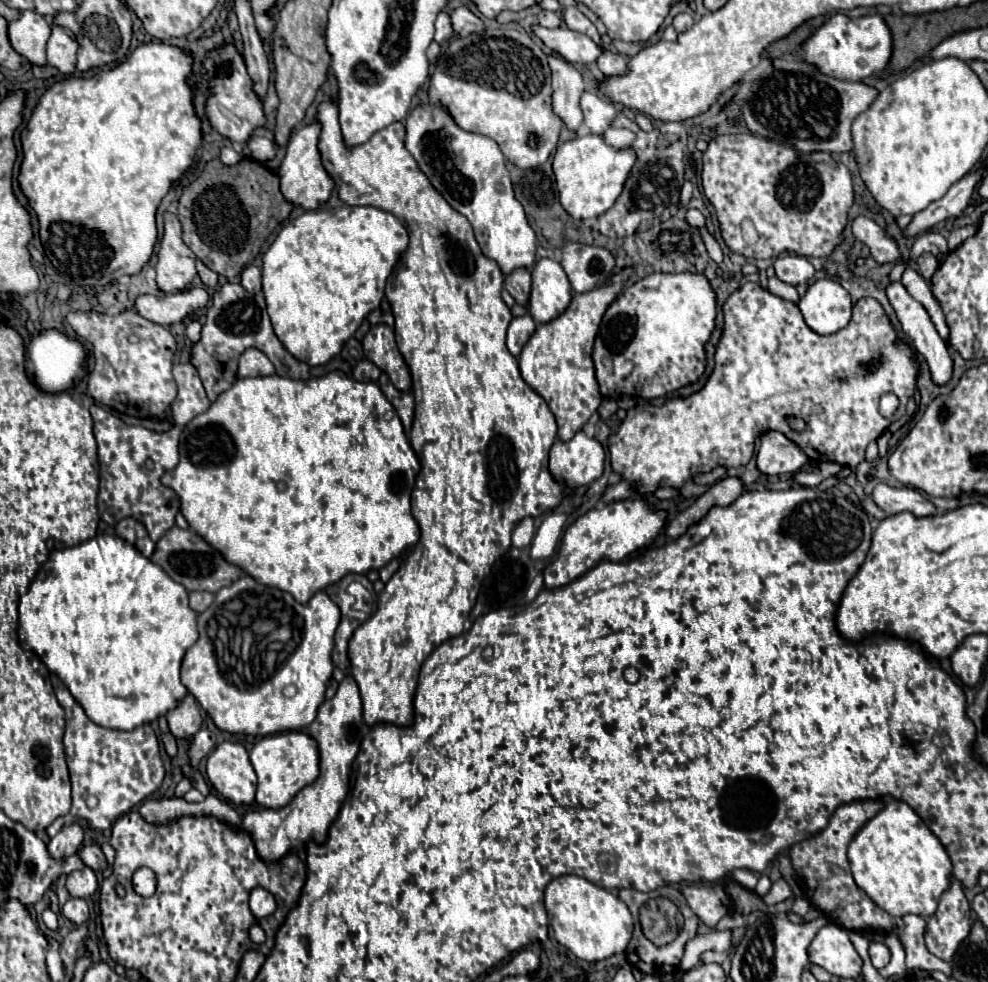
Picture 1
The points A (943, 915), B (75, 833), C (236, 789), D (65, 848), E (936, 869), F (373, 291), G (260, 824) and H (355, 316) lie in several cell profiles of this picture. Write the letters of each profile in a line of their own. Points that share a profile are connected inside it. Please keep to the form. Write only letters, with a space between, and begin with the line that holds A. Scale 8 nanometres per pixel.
A
B D
C
E
F H
G

